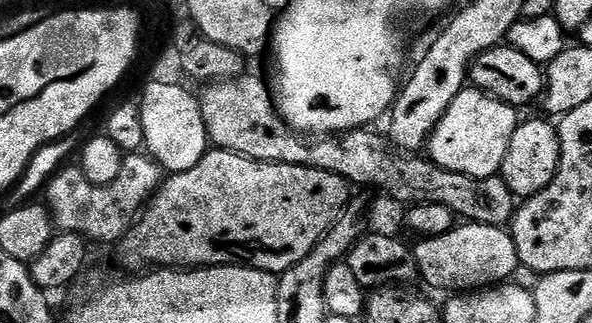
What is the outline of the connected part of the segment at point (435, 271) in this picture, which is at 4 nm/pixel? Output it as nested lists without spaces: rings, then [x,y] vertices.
[[[465,222],[444,235],[424,237],[417,243],[420,244],[415,244],[414,254],[419,278],[447,293],[463,293],[503,284],[511,280],[512,274],[520,267],[514,241],[504,227]]]

